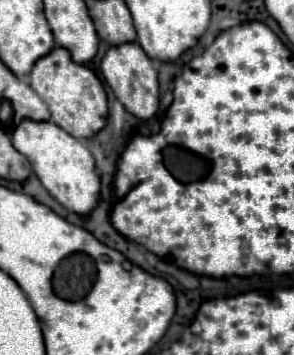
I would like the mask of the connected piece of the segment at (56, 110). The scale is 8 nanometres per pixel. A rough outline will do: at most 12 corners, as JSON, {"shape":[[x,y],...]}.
{"shape":[[56,46],[28,80],[50,120],[94,136],[108,114],[104,86]]}

